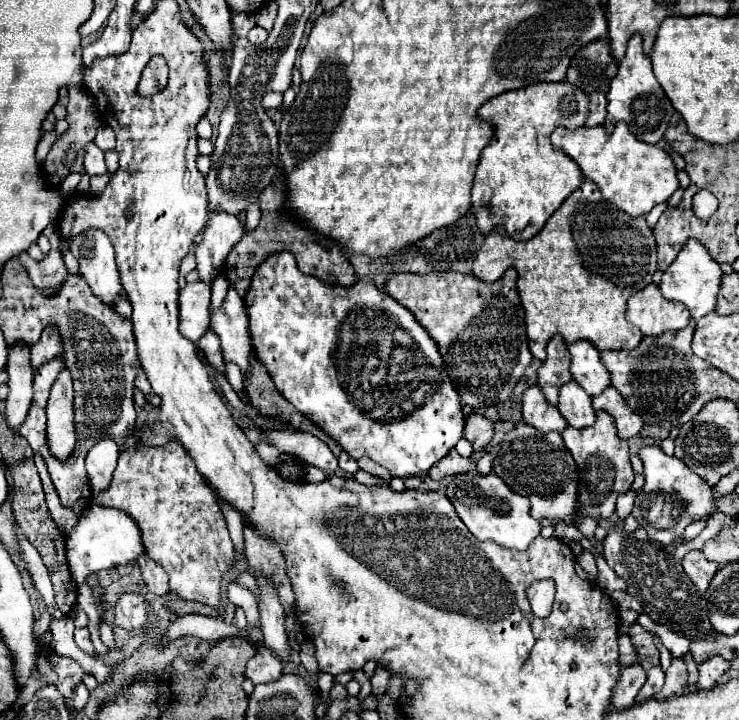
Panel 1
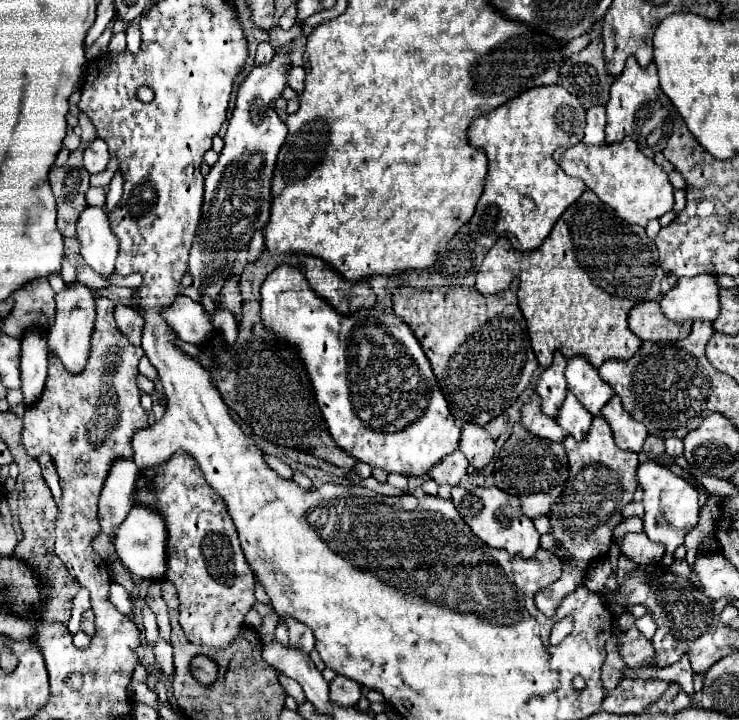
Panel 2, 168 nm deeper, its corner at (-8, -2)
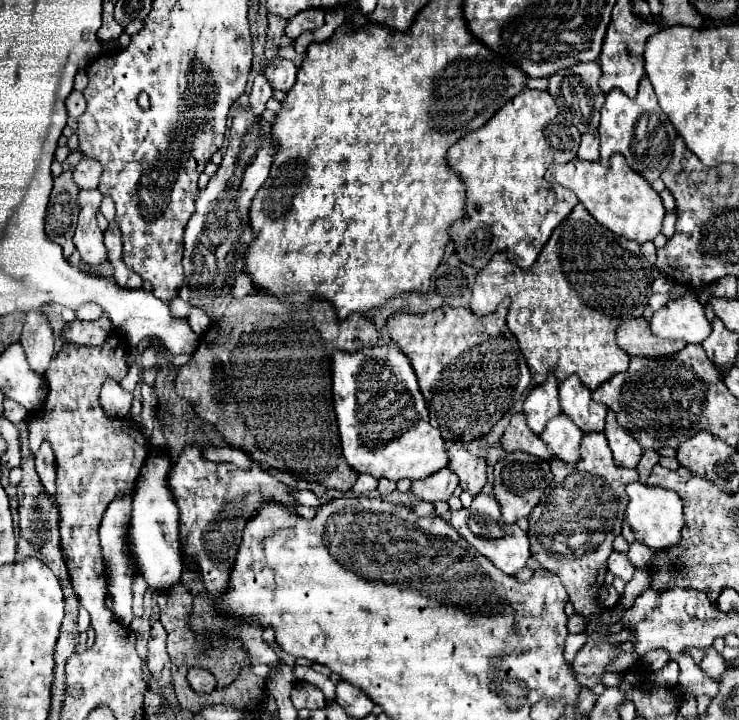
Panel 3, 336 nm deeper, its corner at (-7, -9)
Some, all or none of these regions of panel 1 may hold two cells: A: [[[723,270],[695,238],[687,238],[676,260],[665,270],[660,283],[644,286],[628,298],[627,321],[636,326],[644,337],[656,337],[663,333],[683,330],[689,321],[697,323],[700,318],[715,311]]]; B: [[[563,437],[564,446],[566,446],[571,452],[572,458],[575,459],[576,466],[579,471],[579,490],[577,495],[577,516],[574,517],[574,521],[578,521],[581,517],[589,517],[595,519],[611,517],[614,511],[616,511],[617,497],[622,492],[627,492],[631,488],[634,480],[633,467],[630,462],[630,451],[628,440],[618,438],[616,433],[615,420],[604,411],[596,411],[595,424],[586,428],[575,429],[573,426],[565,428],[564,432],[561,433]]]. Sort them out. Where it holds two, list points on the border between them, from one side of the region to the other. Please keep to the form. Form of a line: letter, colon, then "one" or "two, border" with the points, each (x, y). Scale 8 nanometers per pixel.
A: two, border (658, 283), (657, 286), (660, 292), (668, 299), (681, 302), (688, 310), (691, 319)
B: one

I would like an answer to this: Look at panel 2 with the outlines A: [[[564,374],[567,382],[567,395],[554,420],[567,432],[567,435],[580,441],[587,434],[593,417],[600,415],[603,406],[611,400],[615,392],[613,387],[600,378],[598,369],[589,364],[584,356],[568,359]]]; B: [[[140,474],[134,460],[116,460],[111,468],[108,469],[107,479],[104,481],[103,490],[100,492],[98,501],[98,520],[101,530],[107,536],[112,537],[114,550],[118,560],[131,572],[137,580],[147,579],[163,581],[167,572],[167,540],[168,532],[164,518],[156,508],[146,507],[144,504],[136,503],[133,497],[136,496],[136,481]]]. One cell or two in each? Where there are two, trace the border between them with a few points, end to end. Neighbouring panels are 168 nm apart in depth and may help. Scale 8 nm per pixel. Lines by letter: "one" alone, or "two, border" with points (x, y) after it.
A: two, border (567, 391), (580, 403), (593, 416)
B: two, border (135, 502), (124, 520), (115, 529), (113, 537)

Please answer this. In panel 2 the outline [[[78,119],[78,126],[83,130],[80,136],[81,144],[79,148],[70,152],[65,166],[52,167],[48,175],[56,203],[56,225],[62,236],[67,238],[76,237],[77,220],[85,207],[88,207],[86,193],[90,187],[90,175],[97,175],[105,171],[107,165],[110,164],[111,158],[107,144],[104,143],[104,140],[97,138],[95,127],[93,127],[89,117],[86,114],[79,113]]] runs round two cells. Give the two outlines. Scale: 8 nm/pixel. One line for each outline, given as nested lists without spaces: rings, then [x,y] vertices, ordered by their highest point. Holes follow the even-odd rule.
[[[79,113],[78,119],[78,126],[81,127],[81,130],[83,130],[83,133],[80,136],[81,144],[79,148],[70,152],[70,156],[68,157],[65,166],[52,167],[48,175],[49,183],[56,203],[56,225],[62,236],[66,236],[67,238],[76,237],[77,220],[81,212],[85,210],[85,207],[88,207],[86,202],[86,193],[90,187],[90,174],[88,174],[87,171],[85,171],[85,168],[83,168],[83,156],[88,144],[91,144],[92,140],[97,139],[95,127],[93,127],[93,123],[91,123],[89,117],[87,117],[86,114]]]
[[[94,139],[84,152],[83,168],[90,175],[100,174],[110,164],[110,158],[108,146],[104,140]]]

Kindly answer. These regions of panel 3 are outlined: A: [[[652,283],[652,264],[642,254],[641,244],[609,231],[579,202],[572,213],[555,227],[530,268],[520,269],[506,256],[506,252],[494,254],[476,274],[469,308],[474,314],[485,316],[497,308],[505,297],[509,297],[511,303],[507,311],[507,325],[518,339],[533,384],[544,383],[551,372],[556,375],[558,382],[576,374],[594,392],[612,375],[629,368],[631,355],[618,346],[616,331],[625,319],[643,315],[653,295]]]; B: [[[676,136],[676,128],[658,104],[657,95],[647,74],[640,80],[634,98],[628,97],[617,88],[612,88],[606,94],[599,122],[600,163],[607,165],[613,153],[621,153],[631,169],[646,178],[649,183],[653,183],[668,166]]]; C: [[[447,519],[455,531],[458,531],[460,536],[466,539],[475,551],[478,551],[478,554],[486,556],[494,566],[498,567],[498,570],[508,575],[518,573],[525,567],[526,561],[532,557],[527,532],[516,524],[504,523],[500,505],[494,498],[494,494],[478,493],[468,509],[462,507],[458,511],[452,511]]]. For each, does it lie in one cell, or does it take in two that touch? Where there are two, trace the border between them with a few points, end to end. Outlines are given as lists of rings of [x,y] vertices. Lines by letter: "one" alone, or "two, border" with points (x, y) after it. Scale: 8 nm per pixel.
A: one
B: one
C: one

